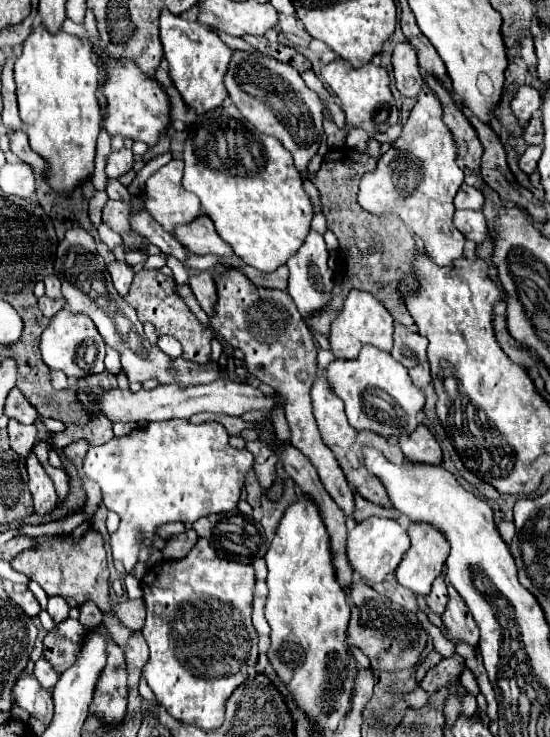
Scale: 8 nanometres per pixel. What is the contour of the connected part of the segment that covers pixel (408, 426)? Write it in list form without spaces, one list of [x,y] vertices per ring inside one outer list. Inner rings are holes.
[[[363,347],[357,359],[335,359],[327,367],[327,381],[333,393],[343,399],[345,413],[355,431],[373,431],[381,437],[401,437],[417,429],[417,413],[425,407],[425,393],[413,385],[407,369],[389,353]]]

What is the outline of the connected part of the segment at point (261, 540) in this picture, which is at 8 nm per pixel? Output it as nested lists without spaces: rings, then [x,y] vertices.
[[[239,511],[201,517],[193,523],[193,529],[199,537],[209,539],[223,559],[253,563],[267,553],[267,537],[261,525]]]

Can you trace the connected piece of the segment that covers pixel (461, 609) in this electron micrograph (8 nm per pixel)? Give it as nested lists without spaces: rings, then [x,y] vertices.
[[[449,587],[449,603],[447,603],[447,609],[443,613],[443,623],[447,627],[445,635],[451,641],[463,639],[463,641],[467,641],[473,647],[477,645],[479,627],[473,621],[473,617],[469,615],[469,609],[467,609],[465,601],[461,599],[461,595],[453,587]]]

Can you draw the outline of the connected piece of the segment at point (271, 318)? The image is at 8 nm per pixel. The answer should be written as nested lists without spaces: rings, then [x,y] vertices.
[[[233,267],[221,269],[215,277],[215,283],[219,299],[213,315],[209,315],[209,329],[223,339],[223,353],[227,357],[233,357],[233,351],[241,349],[245,355],[245,367],[251,377],[259,377],[263,383],[271,385],[279,395],[285,397],[285,417],[291,427],[291,445],[313,463],[329,495],[345,511],[345,517],[351,519],[353,493],[335,455],[321,441],[311,407],[309,391],[317,375],[317,345],[291,295],[279,289],[257,287],[239,269]]]

